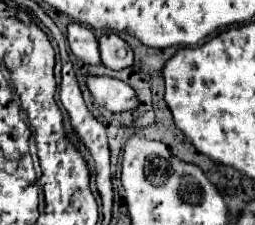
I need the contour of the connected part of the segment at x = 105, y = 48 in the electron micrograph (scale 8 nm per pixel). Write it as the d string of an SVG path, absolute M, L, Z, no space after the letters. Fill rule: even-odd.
M115 33L103 35L99 39L99 49L101 49L101 61L107 69L121 71L133 65L133 51L131 47Z

